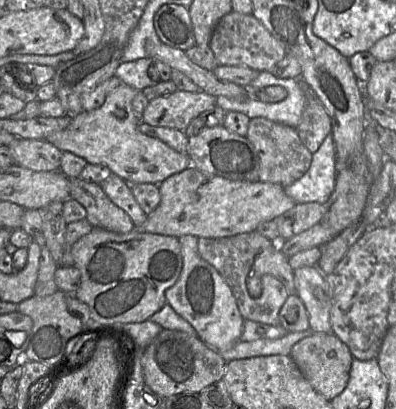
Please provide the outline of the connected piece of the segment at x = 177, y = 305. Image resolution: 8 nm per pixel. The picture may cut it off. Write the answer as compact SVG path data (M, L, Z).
M183 235L179 241L183 267L178 281L166 290L166 301L192 325L205 344L216 351L228 350L240 340L244 325L231 288L221 274L199 255L198 237Z

